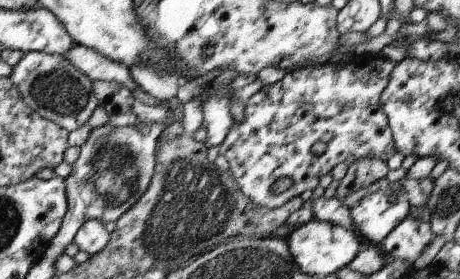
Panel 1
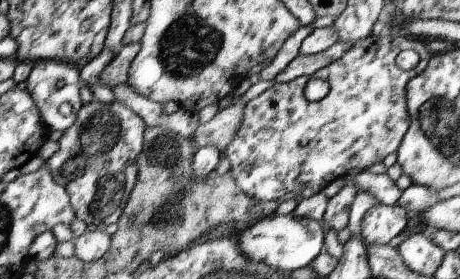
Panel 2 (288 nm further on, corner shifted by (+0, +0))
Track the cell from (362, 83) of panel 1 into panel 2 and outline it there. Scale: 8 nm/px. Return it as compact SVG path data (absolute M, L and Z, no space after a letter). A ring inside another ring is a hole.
M393 32L389 36L373 36L369 34L363 40L351 44L351 48L341 54L335 62L327 64L325 68L317 70L311 78L325 80L329 84L329 92L319 102L309 102L303 96L309 76L301 76L287 84L273 84L269 90L259 94L257 98L249 100L243 108L241 128L237 130L235 138L229 142L225 156L231 164L231 178L235 180L237 188L261 202L273 202L285 194L301 194L305 188L319 188L323 190L329 182L337 178L345 178L351 170L367 170L371 164L383 162L383 158L391 152L397 152L411 120L407 114L407 98L405 86L411 78L419 76L425 66L429 64L431 54L427 52L425 44L419 38ZM401 50L415 50L419 56L419 64L409 72L403 72L395 66L395 56Z

